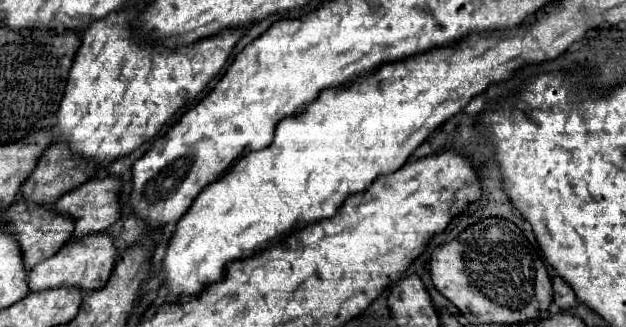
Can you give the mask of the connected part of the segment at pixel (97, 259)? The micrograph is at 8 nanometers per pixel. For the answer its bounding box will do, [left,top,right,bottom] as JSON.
[27,233,117,291]

